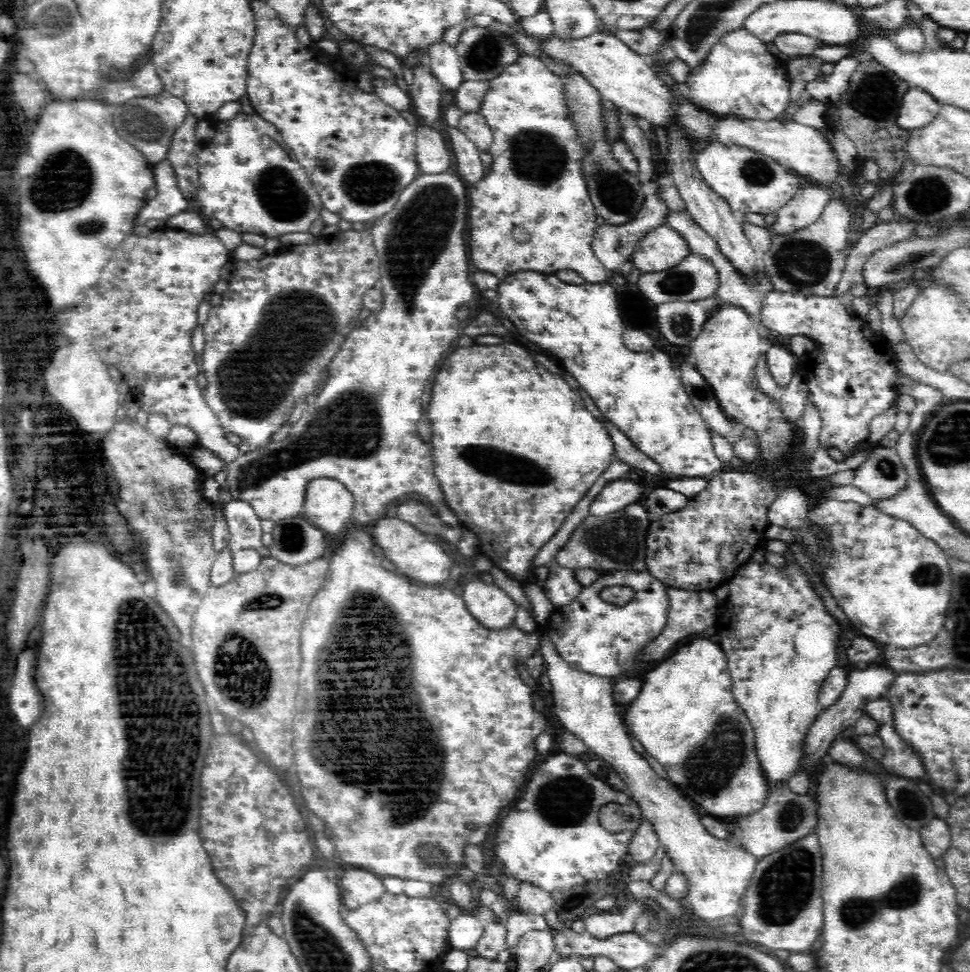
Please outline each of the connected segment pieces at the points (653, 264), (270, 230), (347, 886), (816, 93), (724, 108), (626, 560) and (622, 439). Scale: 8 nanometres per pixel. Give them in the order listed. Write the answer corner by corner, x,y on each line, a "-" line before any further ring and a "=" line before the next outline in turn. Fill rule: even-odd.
663,225
638,242
631,256
634,266
646,273
657,273
672,269
690,255
686,238
675,228
=
239,112
228,120
212,120
212,127
214,136
201,143
197,155
200,178
194,195
199,202
196,211
208,218
220,220
225,228
234,232
262,234
270,241
271,247
275,247
278,236
308,232
314,220
320,217
324,206
312,189
310,175
297,158
290,154
275,126
256,114
=
346,870
338,880
342,905
355,909
364,904
378,901
387,890
384,882
368,870
=
846,57
835,63
833,73
828,75
828,80
821,82
814,80
806,84
806,94
818,102
827,105
836,104
850,88
850,78
856,68
860,66
860,57
=
739,28
726,33
707,54
700,66
697,66
690,74
686,83
680,84
684,97
697,106
699,110
715,114
722,118
733,117
735,120
746,121
774,121
779,120
789,110
790,83
786,61
780,56
772,55
766,47
766,43
754,37
744,28
=
630,504
618,512
606,516
588,515
584,522
574,529
568,542
559,550
555,562
570,569
594,568
601,573
626,571
647,571
646,532
650,530
650,518
646,508
=
606,420
604,426
606,426
606,431
610,434
610,439
614,443
614,455
616,455
617,460
628,464
631,468
632,466
639,468
643,472
652,472
652,474
663,473
658,463
636,449
632,441
622,431
618,430
618,427
608,422
608,420

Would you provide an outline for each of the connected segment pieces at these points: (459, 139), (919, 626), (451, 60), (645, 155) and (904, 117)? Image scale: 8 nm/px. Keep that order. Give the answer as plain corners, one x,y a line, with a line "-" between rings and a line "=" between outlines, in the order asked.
448,126
448,136
451,138
452,152
456,160
453,171
467,181
467,184
478,184
486,172
480,161
481,152
478,147
459,128
=
826,500
809,510
810,519
816,525
822,526
822,529
830,531
832,535
832,542
828,542
828,545
832,547
832,552
825,557
823,561
824,579
828,579
828,585
830,585
830,594
834,595
838,606
845,612
848,620
853,629
859,634
866,636
879,645
890,643
898,648
908,649
914,648
930,642
942,629
946,620
947,610
951,605
951,594
953,587
952,575
950,572
951,564
949,563
950,556
947,555
933,540
926,538
912,523
904,521
901,518
894,518
889,514
883,513
878,508
872,505
861,506
856,502
838,502
838,500
=
436,41
429,46
426,64
444,89
458,89
465,80
457,50
445,41
=
620,112
622,124
622,137
626,146
629,146
635,154
639,164
638,177
644,187
649,186
654,174
654,162
650,151
650,142
644,135
644,131
638,127
637,117
626,112
=
912,88
904,96
904,104
898,116
898,126
914,130
930,124
938,116
941,103
921,89

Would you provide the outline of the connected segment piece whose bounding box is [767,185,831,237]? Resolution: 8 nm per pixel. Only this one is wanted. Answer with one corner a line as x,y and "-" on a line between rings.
800,186
795,195
777,210
775,224
767,227
771,236
786,236
810,226
820,218
830,201
826,187

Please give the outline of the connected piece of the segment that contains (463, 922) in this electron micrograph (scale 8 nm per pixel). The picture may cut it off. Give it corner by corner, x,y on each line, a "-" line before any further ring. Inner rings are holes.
463,911
450,922
450,946
452,949
472,951
484,934
485,924
473,911

